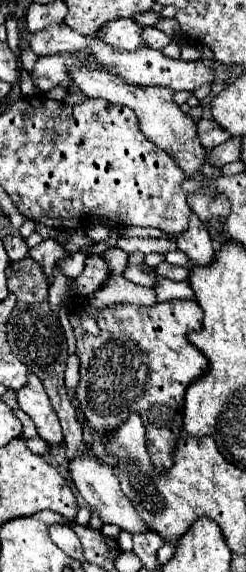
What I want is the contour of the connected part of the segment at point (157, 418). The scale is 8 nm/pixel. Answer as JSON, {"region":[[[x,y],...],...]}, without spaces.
{"region":[[[173,299],[167,303],[157,303],[151,307],[139,305],[115,305],[99,311],[99,335],[89,335],[77,325],[77,319],[71,317],[71,325],[77,337],[77,357],[81,359],[81,379],[77,383],[77,399],[85,417],[91,421],[93,429],[99,435],[109,433],[113,427],[123,423],[131,413],[139,413],[147,427],[147,447],[153,465],[157,471],[171,467],[171,451],[183,429],[183,397],[187,385],[205,373],[205,357],[201,351],[195,351],[193,345],[185,339],[185,333],[193,327],[201,327],[203,311],[193,299]]]}

